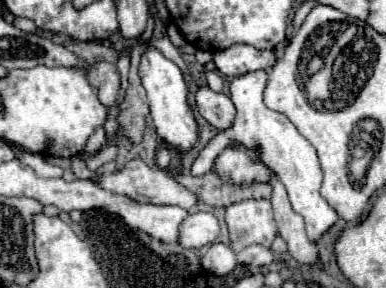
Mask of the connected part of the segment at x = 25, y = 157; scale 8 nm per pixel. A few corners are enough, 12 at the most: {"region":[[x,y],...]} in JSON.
{"region":[[18,152],[18,160],[42,178],[62,176],[60,166],[50,164],[42,154]]}

